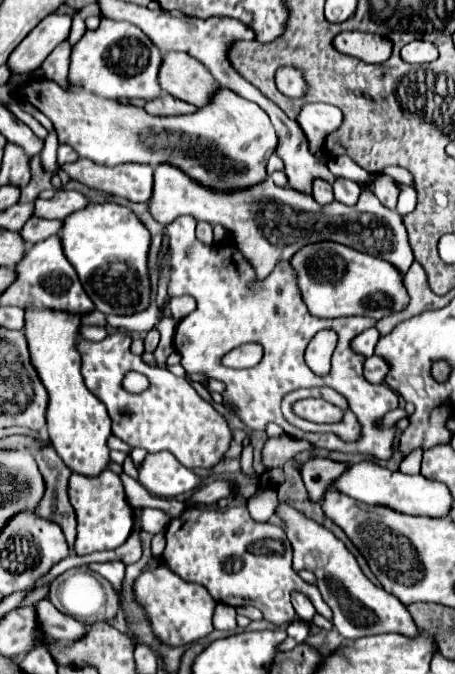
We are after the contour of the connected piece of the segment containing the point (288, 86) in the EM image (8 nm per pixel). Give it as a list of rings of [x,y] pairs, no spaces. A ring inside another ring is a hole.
[[[280,66],[276,70],[276,88],[288,98],[302,98],[308,92],[308,84],[302,76],[302,70],[296,66]]]

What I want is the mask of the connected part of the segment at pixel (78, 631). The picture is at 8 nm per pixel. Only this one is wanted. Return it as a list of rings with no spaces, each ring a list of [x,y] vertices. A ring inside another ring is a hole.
[[[42,600],[36,606],[38,606],[38,626],[48,638],[62,640],[62,644],[74,644],[86,636],[88,626],[56,610],[50,600]]]

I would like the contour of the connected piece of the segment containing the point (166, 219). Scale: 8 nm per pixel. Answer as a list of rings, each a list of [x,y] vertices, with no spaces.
[[[348,156],[330,160],[328,168],[336,177],[354,180],[360,184],[360,198],[354,206],[346,206],[342,202],[318,204],[314,196],[306,192],[298,192],[292,188],[280,188],[272,182],[272,178],[256,184],[248,192],[214,192],[210,188],[202,188],[194,184],[186,174],[178,172],[178,168],[170,168],[170,164],[160,164],[154,170],[154,196],[150,200],[150,212],[154,220],[162,226],[168,226],[174,218],[190,214],[196,220],[204,220],[210,224],[222,224],[228,232],[236,236],[242,252],[252,260],[256,268],[256,277],[262,281],[270,274],[270,268],[278,260],[290,260],[300,248],[332,240],[336,244],[346,244],[358,252],[388,260],[402,274],[408,272],[414,262],[414,252],[408,242],[408,232],[402,222],[402,216],[396,210],[390,210],[380,204],[380,200],[372,191],[372,174],[360,168]]]

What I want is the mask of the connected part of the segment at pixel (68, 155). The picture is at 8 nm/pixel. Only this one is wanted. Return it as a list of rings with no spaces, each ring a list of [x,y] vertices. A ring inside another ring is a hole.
[[[60,144],[57,150],[57,162],[61,166],[65,163],[71,163],[79,158],[78,154],[68,146],[68,144]]]

